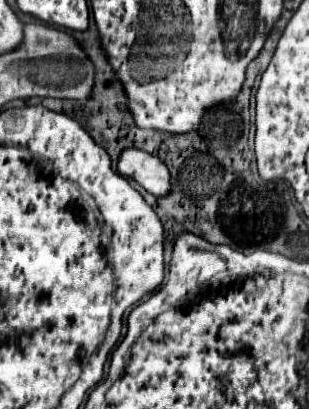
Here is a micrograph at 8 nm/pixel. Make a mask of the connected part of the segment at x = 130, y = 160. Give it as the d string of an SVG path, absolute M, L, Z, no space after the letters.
M126 149L120 155L118 171L156 197L170 195L170 171L156 155L140 149Z

